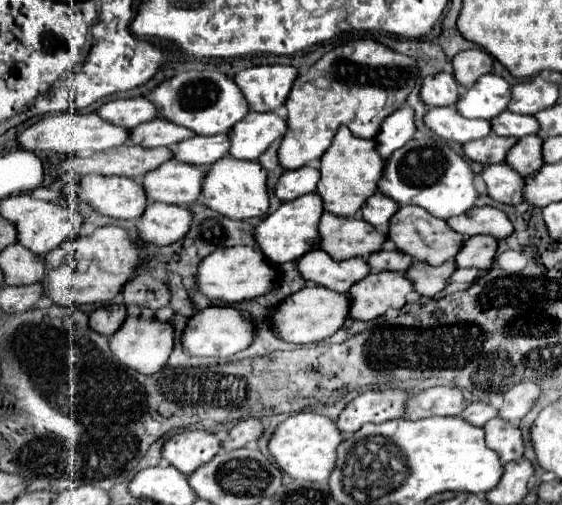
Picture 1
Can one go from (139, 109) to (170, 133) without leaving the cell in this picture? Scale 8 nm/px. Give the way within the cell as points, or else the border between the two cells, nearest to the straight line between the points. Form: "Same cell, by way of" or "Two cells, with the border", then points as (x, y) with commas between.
Two cells, with the border (131, 131), (132, 128), (137, 128), (139, 125), (145, 124), (146, 122), (151, 122), (152, 120), (155, 120), (157, 117), (159, 117)

